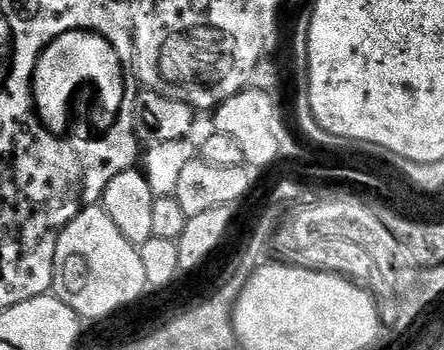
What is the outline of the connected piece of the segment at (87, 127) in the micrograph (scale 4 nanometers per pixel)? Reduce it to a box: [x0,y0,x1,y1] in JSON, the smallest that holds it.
[28,23,130,141]

